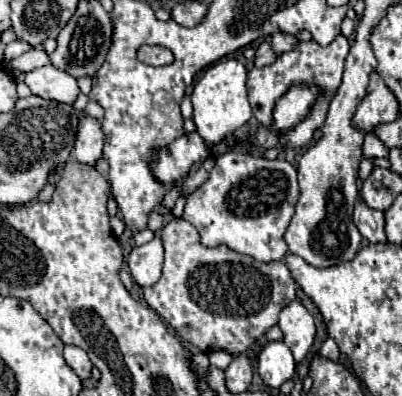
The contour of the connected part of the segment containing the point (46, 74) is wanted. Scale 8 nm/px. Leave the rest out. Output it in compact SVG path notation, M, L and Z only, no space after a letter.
M47 64L43 68L35 68L25 74L25 84L35 96L55 100L55 102L65 102L73 104L75 98L79 96L79 86L77 80L63 70L57 70L55 66Z

